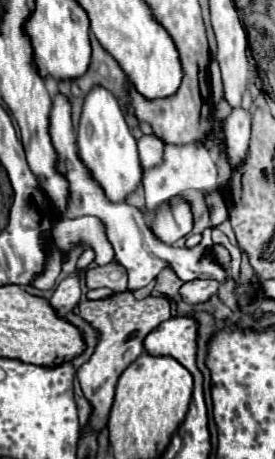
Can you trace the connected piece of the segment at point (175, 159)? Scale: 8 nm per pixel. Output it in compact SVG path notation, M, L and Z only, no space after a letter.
M190 143L190 145L166 145L164 149L164 163L144 171L144 192L146 211L155 211L156 208L164 203L166 199L188 191L188 189L198 189L198 191L216 191L218 187L218 171L216 163L212 161L210 151L204 147L204 143Z

